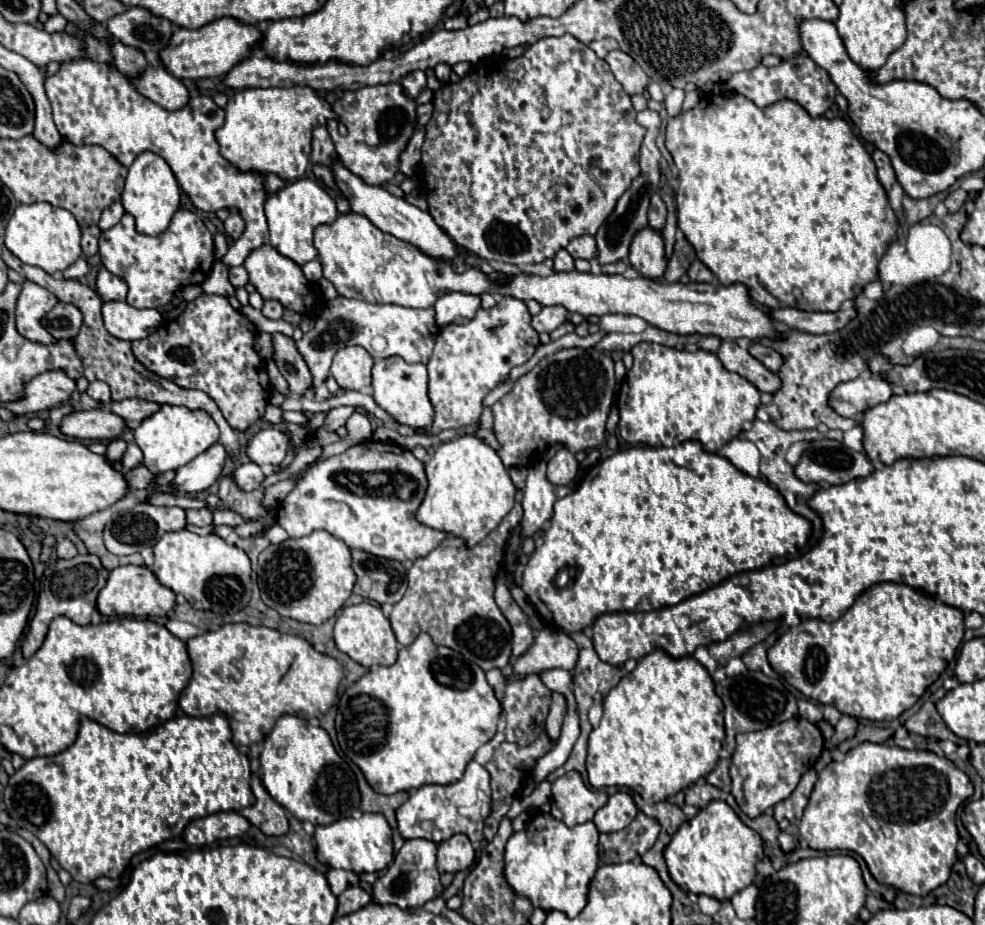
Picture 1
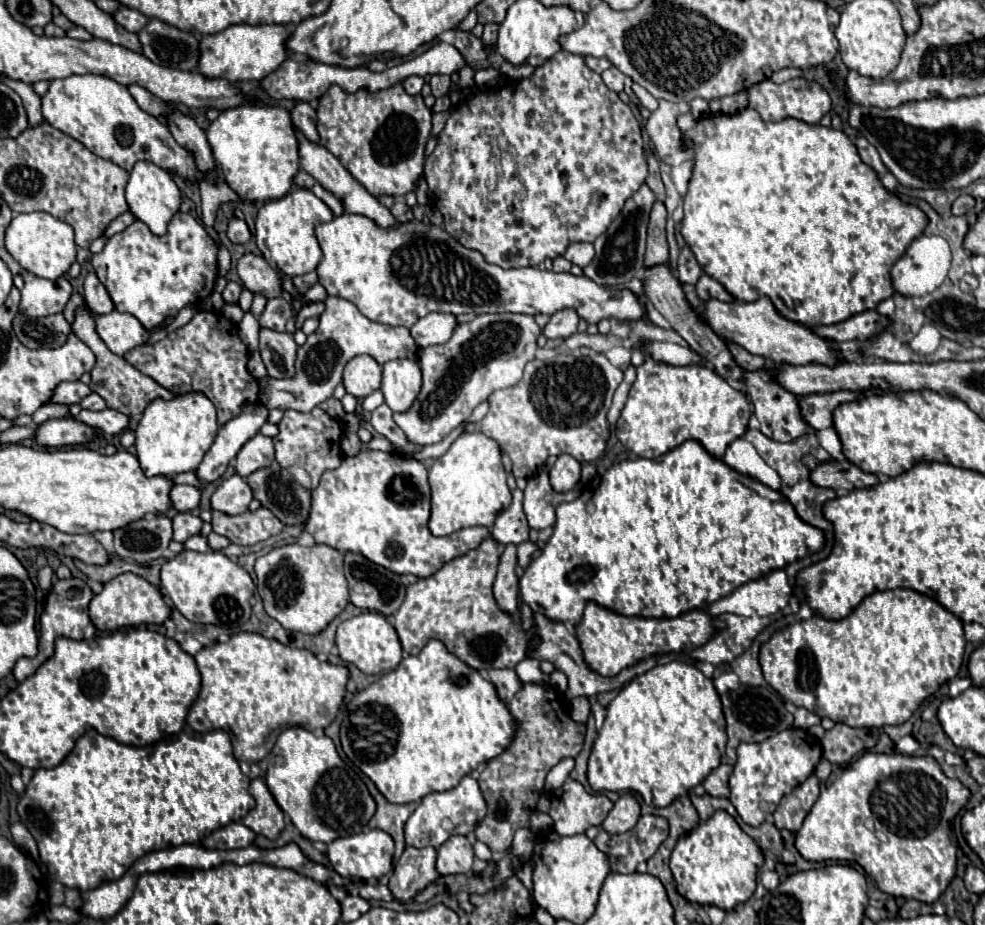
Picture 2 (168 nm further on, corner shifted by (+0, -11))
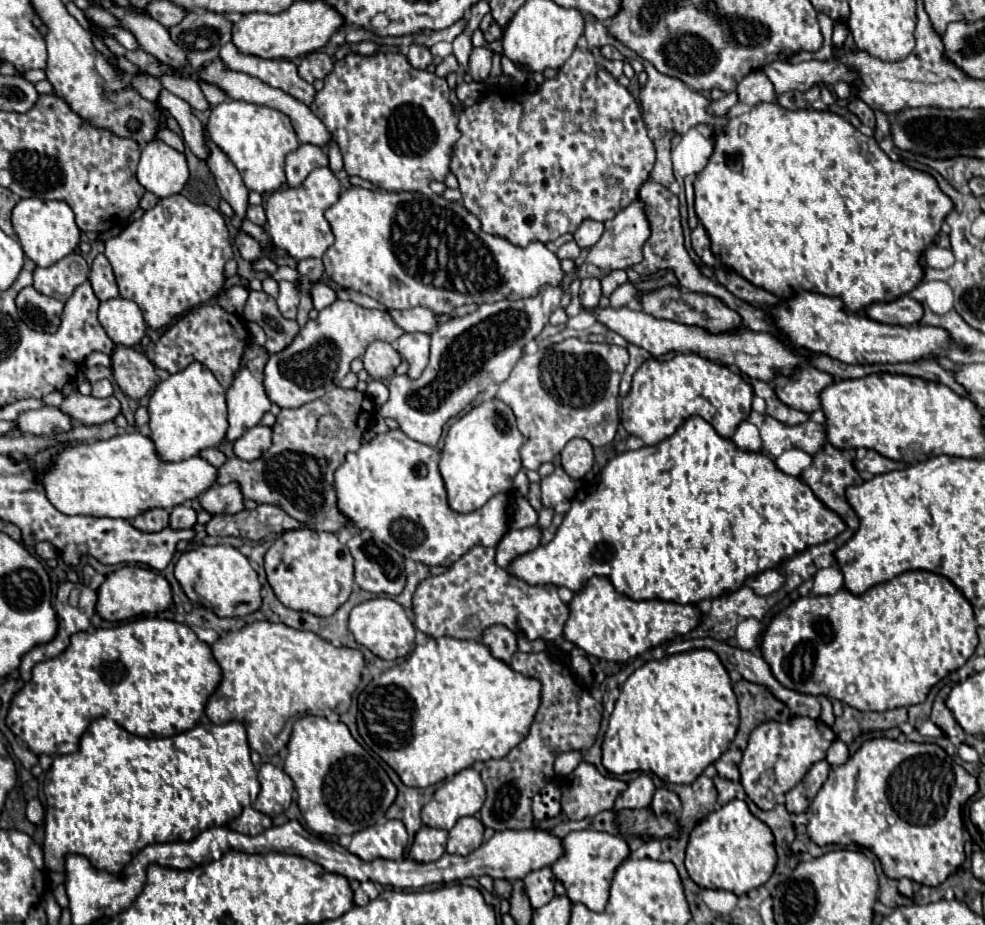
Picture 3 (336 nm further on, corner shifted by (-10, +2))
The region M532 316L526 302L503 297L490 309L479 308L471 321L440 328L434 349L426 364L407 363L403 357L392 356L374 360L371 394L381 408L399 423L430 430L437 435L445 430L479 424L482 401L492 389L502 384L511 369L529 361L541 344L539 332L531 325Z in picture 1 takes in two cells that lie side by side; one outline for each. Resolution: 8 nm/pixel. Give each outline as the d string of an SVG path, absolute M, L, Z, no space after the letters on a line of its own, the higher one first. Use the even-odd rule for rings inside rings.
M503 297L490 309L479 308L471 321L449 324L440 328L434 349L426 368L428 372L428 397L433 407L430 431L437 435L445 430L479 424L484 406L482 401L492 389L502 384L511 369L529 361L541 344L539 332L531 325L532 316L526 302L515 297Z
M392 356L374 360L372 367L372 397L381 408L399 423L430 430L433 407L428 397L428 372L426 364L407 363L403 357Z

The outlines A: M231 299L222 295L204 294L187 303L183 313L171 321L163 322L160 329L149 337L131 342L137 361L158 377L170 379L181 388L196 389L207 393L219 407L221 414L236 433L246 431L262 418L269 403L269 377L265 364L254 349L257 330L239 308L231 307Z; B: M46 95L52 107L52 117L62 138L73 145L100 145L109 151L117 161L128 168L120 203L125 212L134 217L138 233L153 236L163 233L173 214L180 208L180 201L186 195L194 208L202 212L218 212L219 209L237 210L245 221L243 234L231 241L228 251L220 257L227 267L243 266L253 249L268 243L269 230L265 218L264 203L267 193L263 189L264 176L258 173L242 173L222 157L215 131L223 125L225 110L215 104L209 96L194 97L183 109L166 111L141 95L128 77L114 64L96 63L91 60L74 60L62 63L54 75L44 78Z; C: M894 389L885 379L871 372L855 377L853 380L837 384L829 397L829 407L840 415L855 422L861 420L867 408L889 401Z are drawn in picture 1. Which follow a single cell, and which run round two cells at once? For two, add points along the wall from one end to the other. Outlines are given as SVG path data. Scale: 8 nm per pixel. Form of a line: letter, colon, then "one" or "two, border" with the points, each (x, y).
A: one
B: two, border (128, 168), (143, 150), (155, 152), (166, 162), (183, 194)
C: one

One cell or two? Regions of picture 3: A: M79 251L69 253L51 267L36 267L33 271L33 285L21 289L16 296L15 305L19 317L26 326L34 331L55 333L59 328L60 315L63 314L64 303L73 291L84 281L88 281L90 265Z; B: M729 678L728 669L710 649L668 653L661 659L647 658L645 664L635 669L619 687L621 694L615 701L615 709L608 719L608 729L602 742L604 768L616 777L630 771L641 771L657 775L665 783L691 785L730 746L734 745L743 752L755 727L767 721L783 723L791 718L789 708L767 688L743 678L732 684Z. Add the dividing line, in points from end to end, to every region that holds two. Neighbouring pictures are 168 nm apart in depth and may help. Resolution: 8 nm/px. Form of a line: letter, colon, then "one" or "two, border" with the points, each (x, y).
A: two, border (31, 286), (34, 286), (44, 294), (57, 298), (63, 303)
B: two, border (732, 684), (731, 688), (736, 698), (739, 717), (733, 744)

